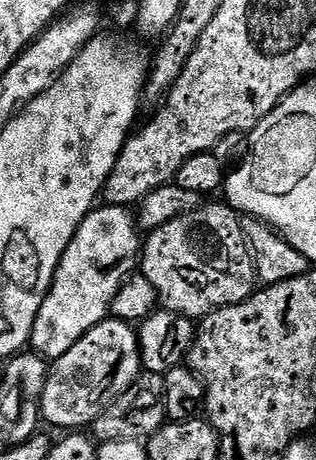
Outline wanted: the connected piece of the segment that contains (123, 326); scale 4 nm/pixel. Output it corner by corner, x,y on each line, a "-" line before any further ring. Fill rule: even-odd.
112,316
91,328
71,348
71,352
63,352
63,356
52,359
49,374
45,378
45,387
41,393
40,417
45,418
53,426
62,426
62,431
73,432
78,428
92,427
93,421
143,372
141,365
141,346
137,343
137,330
128,322
121,322

